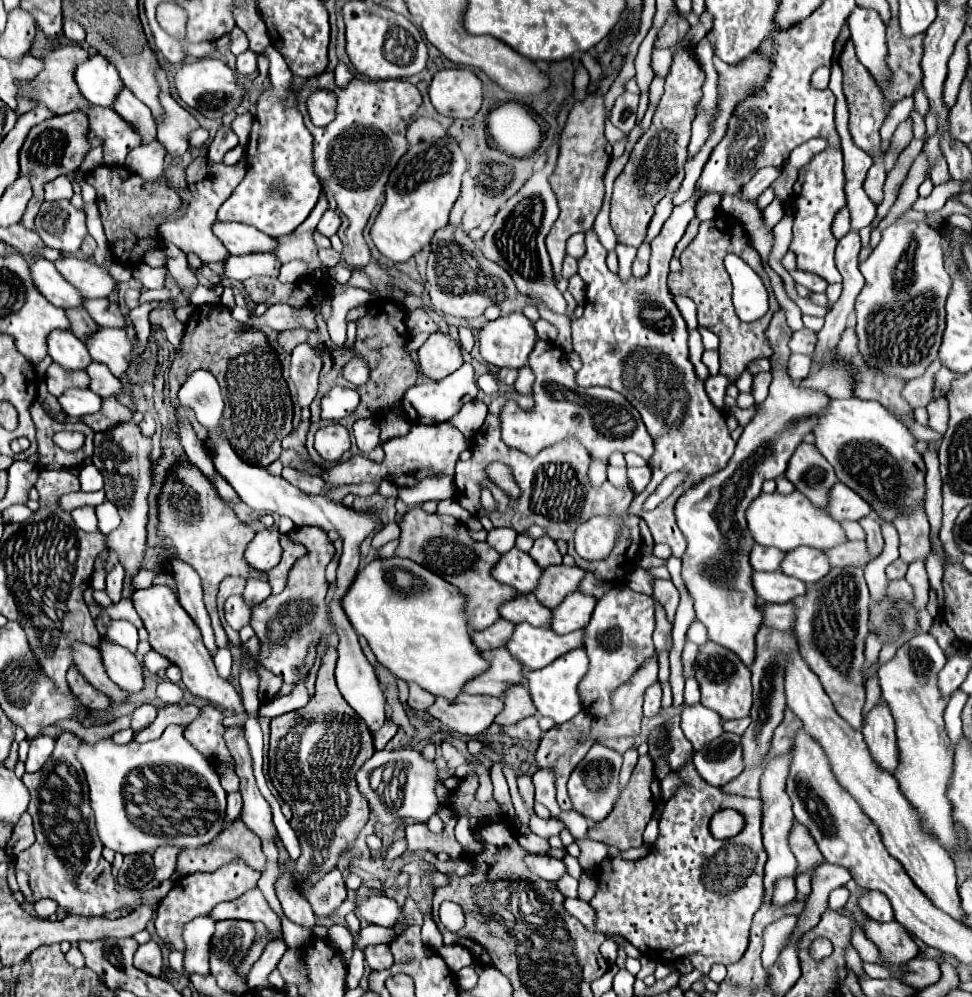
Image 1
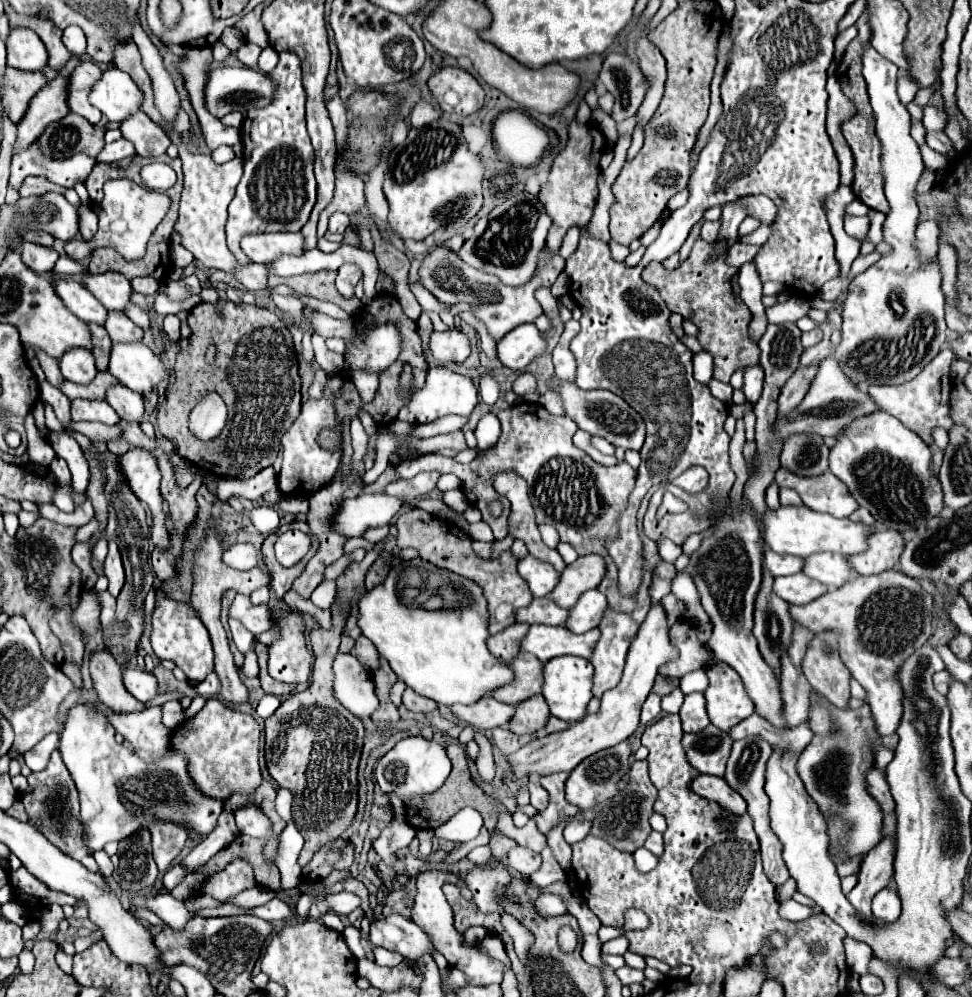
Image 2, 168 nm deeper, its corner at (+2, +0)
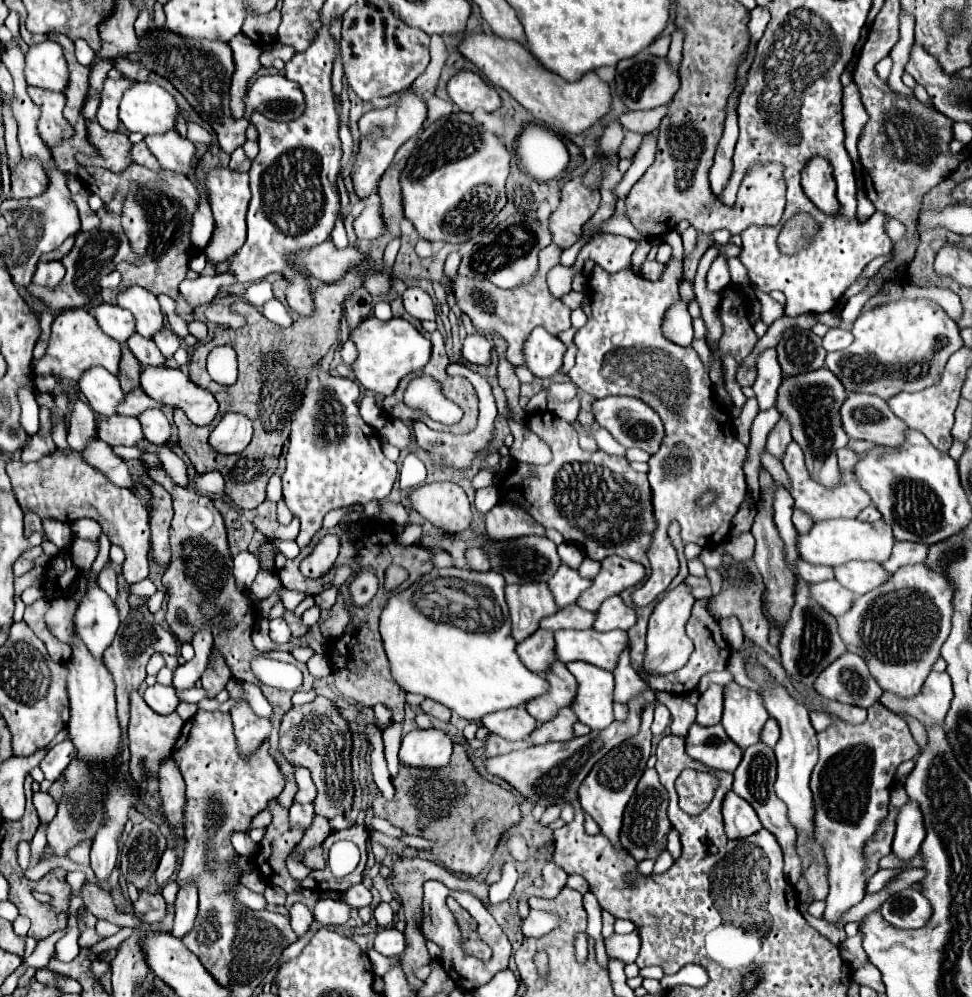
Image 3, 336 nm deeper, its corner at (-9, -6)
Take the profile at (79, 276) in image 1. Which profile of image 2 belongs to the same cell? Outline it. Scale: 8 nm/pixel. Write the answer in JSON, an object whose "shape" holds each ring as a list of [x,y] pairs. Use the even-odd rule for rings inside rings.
{"shape":[[[84,274],[82,282],[108,310],[126,314],[126,306],[132,302],[132,286],[122,274]]]}

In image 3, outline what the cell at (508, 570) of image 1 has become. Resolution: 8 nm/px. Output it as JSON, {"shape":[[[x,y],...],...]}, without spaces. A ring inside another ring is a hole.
{"shape":[[[561,564],[557,568],[557,572],[549,578],[547,586],[549,586],[555,602],[559,604],[559,608],[565,608],[565,606],[573,604],[579,598],[579,594],[591,586],[591,580],[581,578],[577,574],[577,570]]]}

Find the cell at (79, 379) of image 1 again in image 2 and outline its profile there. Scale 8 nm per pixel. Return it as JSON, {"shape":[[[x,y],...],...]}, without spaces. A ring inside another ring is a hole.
{"shape":[[[98,374],[98,378],[94,378],[94,382],[90,386],[74,386],[74,382],[64,382],[60,386],[60,390],[70,398],[88,398],[88,400],[104,400],[106,398],[106,390],[110,386],[116,386],[118,378],[114,378],[112,374]]]}

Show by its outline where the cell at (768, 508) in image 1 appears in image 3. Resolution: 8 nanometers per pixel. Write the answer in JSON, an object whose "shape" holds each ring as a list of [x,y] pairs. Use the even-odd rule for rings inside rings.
{"shape":[[[823,520],[813,524],[813,528],[807,534],[797,536],[797,552],[803,560],[811,564],[823,564],[823,566],[839,566],[849,560],[873,560],[873,562],[885,562],[891,556],[891,548],[895,544],[895,536],[887,522],[877,520],[873,524],[861,522],[861,520]]]}

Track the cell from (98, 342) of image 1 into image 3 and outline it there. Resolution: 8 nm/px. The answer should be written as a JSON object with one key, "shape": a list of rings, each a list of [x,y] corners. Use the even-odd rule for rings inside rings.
{"shape":[[[145,366],[141,370],[141,388],[149,398],[185,410],[187,418],[197,426],[211,424],[217,414],[217,400],[213,394],[195,386],[181,370]]]}

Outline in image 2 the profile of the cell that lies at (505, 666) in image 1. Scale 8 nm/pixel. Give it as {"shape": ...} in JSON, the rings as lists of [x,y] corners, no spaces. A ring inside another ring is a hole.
{"shape":[[[520,652],[514,658],[514,662],[510,664],[510,668],[514,670],[516,678],[510,686],[502,686],[502,690],[494,690],[492,696],[498,702],[506,702],[506,704],[516,706],[516,704],[520,704],[520,702],[542,692],[544,662],[540,662],[534,654]]]}

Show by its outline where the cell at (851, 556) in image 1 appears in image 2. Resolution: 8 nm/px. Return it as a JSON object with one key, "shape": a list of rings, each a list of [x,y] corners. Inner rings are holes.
{"shape":[[[878,530],[876,534],[870,536],[870,550],[848,556],[848,558],[850,558],[850,564],[854,566],[856,574],[870,576],[870,574],[878,574],[878,572],[896,568],[900,554],[904,552],[904,546],[906,546],[906,540],[900,532]]]}

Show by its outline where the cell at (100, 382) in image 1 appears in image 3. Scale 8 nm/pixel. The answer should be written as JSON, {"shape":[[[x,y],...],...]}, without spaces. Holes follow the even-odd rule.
{"shape":[[[147,408],[137,416],[143,428],[143,436],[153,444],[167,444],[171,438],[171,426],[159,408]]]}

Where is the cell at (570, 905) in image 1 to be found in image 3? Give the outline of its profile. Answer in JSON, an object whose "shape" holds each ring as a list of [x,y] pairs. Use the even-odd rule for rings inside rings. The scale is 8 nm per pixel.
{"shape":[[[529,910],[529,916],[523,920],[521,932],[523,936],[533,936],[539,938],[555,928],[559,928],[559,916],[555,912],[547,912],[547,910]]]}

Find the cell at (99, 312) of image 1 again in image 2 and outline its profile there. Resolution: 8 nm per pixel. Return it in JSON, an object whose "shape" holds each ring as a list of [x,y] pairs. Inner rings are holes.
{"shape":[[[108,314],[108,320],[104,324],[104,328],[108,330],[112,342],[140,342],[144,332],[142,328],[138,328],[130,318],[126,318],[124,314]]]}

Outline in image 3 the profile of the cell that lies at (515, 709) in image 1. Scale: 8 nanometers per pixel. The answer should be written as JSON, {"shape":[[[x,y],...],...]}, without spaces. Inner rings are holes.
{"shape":[[[561,708],[557,716],[549,722],[537,724],[537,728],[531,732],[529,740],[531,744],[547,744],[547,742],[565,742],[573,738],[573,724],[577,722],[577,716],[571,708]]]}

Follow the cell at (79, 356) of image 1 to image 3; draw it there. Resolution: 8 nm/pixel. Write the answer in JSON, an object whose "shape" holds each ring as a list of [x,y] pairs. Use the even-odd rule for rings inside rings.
{"shape":[[[101,366],[83,372],[77,384],[79,390],[87,396],[91,408],[101,416],[115,414],[115,406],[123,400],[123,390],[119,386],[117,376],[113,376]]]}

